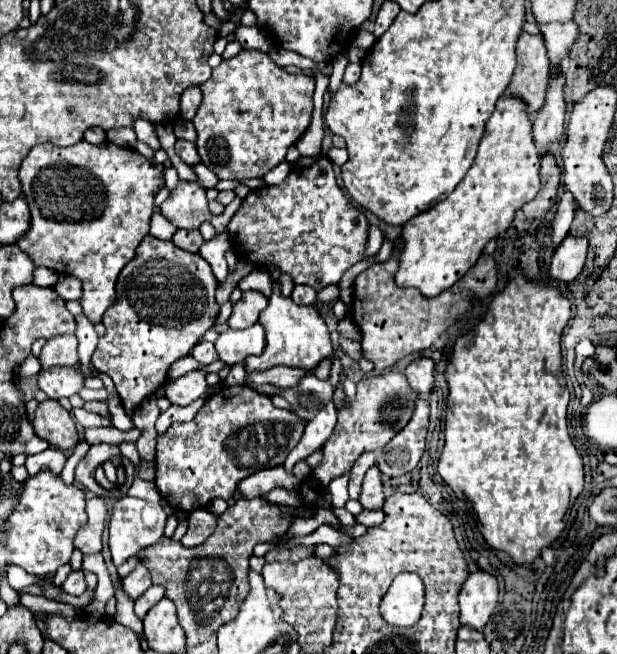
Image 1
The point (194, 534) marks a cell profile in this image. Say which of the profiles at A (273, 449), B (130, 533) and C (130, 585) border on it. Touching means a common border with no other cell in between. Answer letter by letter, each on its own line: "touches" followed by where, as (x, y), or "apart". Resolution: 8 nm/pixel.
A: touches (198, 508)
B: apart
C: apart

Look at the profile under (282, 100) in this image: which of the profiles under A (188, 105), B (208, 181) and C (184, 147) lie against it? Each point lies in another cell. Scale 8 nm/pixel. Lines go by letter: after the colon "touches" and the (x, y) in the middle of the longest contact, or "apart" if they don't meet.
A: touches (199, 103)
B: touches (210, 170)
C: touches (197, 152)

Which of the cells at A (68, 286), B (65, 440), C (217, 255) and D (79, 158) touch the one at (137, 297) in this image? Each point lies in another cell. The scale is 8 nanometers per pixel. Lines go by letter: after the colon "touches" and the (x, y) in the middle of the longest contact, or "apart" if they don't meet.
A: apart
B: apart
C: touches (209, 266)
D: touches (119, 273)

